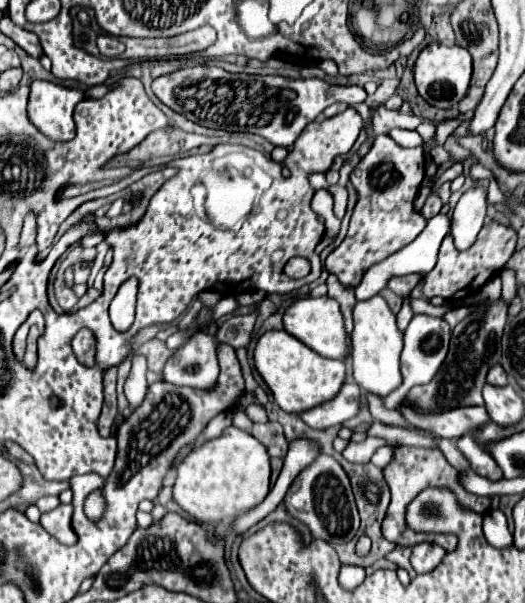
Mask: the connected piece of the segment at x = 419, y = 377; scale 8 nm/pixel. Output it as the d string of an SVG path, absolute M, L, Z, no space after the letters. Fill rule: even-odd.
M413 314L407 330L405 330L405 346L401 352L401 374L403 374L403 384L393 390L391 394L383 400L387 410L395 410L397 408L397 396L407 394L407 390L411 390L417 384L427 384L431 382L431 378L437 374L439 366L443 364L447 350L449 350L449 324L443 318L435 318L435 316L427 316L427 314Z

